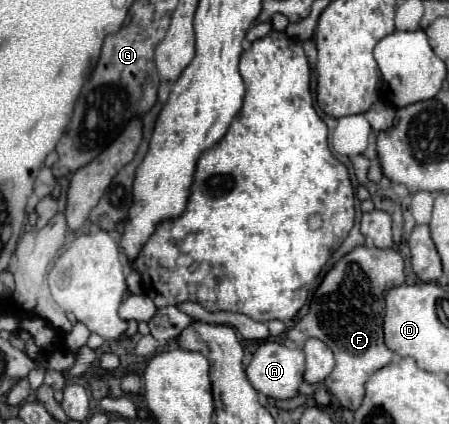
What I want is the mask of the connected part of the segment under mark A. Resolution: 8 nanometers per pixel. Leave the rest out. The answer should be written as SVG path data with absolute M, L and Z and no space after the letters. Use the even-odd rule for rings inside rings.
M275 341L257 347L247 367L247 379L259 393L273 399L291 399L303 383L305 359L301 349L289 349Z

